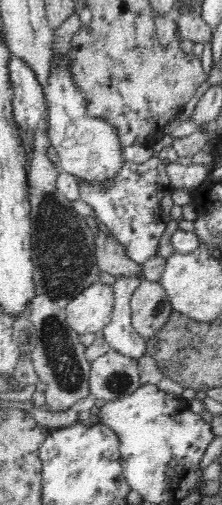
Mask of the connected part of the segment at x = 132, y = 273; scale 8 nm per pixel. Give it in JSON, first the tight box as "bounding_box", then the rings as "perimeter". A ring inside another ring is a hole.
{"bounding_box":[96,233,145,279],"perimeter":[[[101,233],[96,239],[96,261],[101,271],[120,277],[136,277],[145,279],[143,276],[142,263],[136,263],[127,256],[125,247],[119,244],[113,237]]]}

